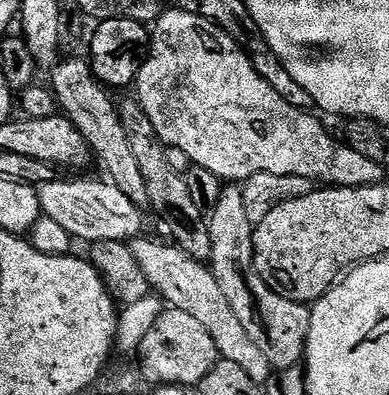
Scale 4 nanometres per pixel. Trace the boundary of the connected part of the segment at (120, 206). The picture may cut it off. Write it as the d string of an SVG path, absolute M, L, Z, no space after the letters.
M51 178L46 184L37 188L39 202L44 216L51 222L59 222L63 230L72 236L74 241L92 242L94 240L132 241L140 237L145 228L145 220L141 217L142 209L123 190L116 188L111 182L101 180L57 180Z

